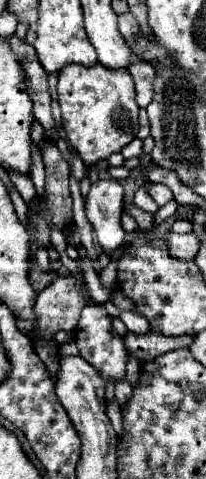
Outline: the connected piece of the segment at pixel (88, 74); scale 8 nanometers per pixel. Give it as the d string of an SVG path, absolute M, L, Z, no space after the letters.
M101 63L95 67L85 65L67 65L59 73L57 83L59 105L63 129L69 143L79 153L85 165L93 167L99 161L105 161L109 155L119 153L127 143L137 137L137 103L135 103L135 85L127 69L107 69Z

